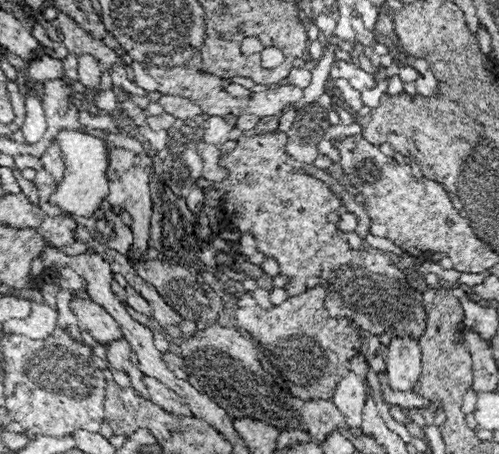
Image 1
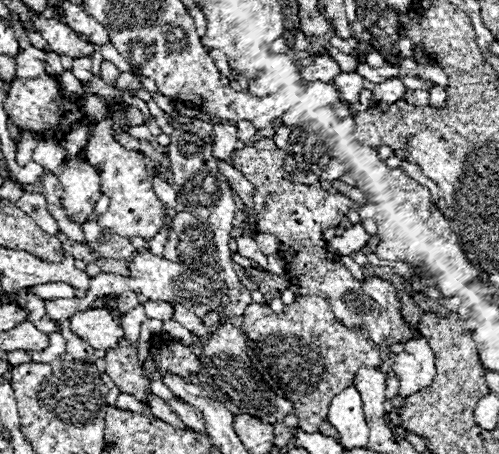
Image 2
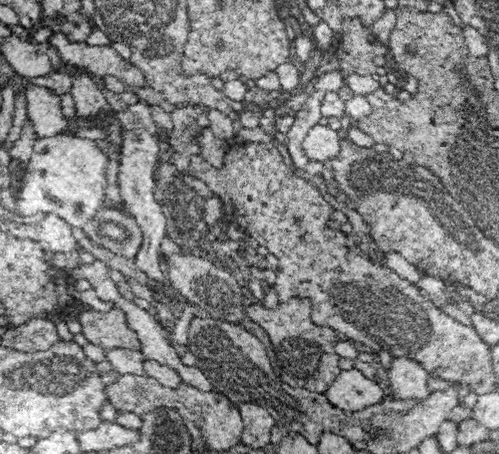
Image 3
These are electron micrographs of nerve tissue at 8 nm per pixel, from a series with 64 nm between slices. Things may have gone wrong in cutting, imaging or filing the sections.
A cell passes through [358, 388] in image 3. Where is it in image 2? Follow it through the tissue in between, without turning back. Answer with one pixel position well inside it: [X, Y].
[346, 413]

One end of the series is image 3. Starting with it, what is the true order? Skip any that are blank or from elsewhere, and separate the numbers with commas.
3, 1, 2

